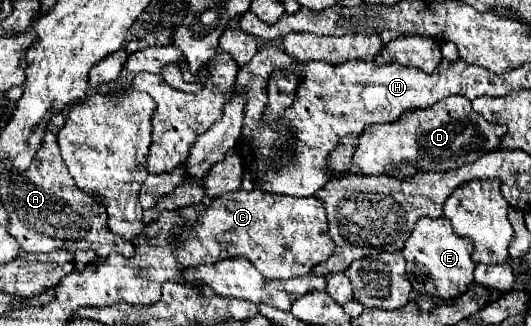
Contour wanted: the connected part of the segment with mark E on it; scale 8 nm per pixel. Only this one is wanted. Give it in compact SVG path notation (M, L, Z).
M421 217L405 241L401 255L407 261L407 277L417 293L449 299L465 293L473 283L471 273L475 263L471 261L471 241L455 235L447 217Z

